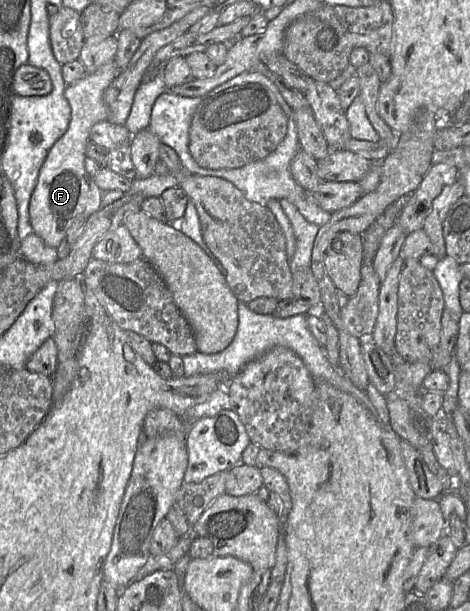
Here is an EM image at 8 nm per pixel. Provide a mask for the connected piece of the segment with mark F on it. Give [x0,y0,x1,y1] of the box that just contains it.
[29,60,117,249]

